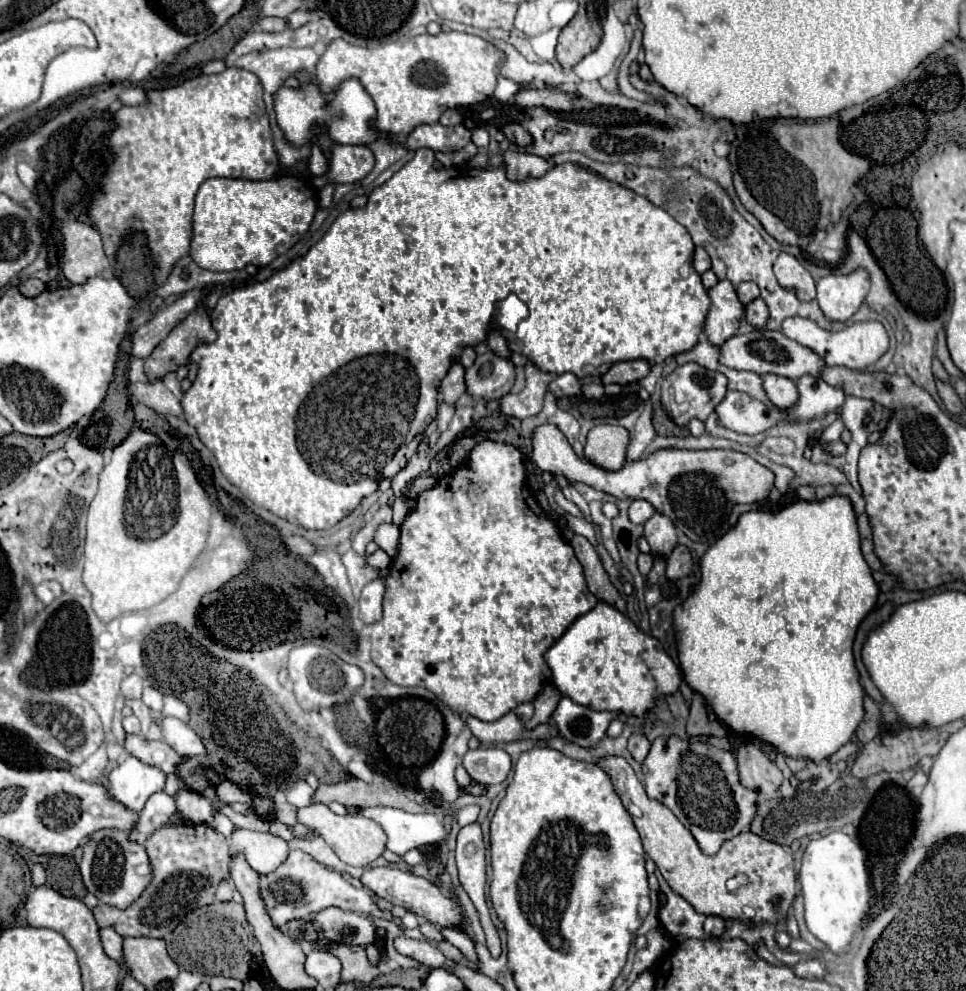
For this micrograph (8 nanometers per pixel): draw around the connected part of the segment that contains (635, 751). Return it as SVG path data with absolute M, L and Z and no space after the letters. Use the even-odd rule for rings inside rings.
M633 732L629 738L629 752L637 762L643 762L647 752L649 752L649 740L641 732Z

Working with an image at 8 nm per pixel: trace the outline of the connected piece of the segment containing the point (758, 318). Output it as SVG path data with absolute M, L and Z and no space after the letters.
M757 298L753 300L747 308L745 308L745 318L751 326L755 328L763 328L767 324L767 318L769 318L769 310L767 310L767 304L763 302L763 298Z

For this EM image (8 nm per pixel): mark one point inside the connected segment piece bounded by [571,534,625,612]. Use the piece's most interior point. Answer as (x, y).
(597, 580)

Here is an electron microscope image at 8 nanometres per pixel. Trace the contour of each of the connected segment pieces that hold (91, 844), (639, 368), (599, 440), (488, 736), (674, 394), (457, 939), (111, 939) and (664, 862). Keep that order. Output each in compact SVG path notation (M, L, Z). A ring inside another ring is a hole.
M97 830L83 842L83 860L79 864L83 882L101 904L125 910L151 884L151 862L145 846L129 840L123 830Z
M633 360L633 362L619 362L609 368L609 372L601 378L603 384L629 384L639 382L651 372L651 364L647 360Z
M595 426L583 450L583 458L603 470L619 470L625 464L629 434L621 426Z
M513 710L507 712L505 716L501 716L495 722L483 722L479 718L469 716L467 728L485 746L509 744L509 742L515 742L515 740L549 740L551 736L557 736L553 722L539 724L533 730L527 730L523 726L521 718Z
M695 362L677 366L665 380L661 386L661 404L667 410L669 418L677 424L677 426L687 426L689 420L697 418L701 422L707 420L707 416L715 410L715 406L725 398L727 394L727 378L721 372L713 372L707 370Z
M441 928L441 932L443 932L443 938L447 942L451 942L455 948L459 948L473 964L477 964L477 954L475 954L473 942L471 942L471 938L463 930L457 930L457 928Z
M103 928L101 930L101 942L103 942L103 950L113 958L117 960L121 966L123 966L123 952L121 952L121 942L123 938L111 930L111 928Z
M607 756L601 758L599 766L609 774L617 796L621 798L629 816L633 818L635 828L641 834L647 856L655 862L655 866L659 868L671 890L683 896L697 912L713 914L721 918L735 918L739 914L745 918L743 908L749 906L755 910L753 916L755 922L775 924L787 918L789 908L793 906L795 894L799 890L799 884L795 878L793 856L791 852L787 852L785 846L759 838L753 832L743 832L727 840L715 856L705 856L699 850L691 832L677 820L677 816L667 806L655 802L645 794L643 782L635 776L633 768L625 758ZM735 874L745 874L747 884L743 886L743 890L729 892L725 882Z

